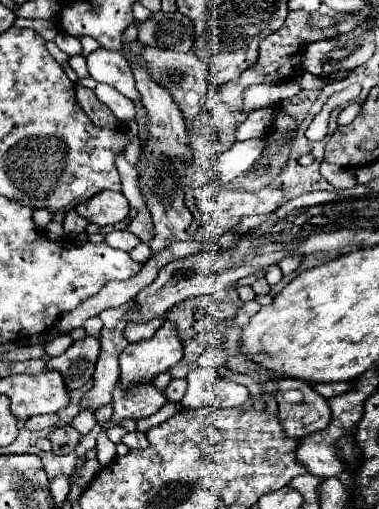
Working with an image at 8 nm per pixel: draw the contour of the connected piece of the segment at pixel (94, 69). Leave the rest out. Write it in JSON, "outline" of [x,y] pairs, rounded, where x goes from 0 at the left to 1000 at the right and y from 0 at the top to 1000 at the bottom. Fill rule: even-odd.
{"outline":[[[256,96],[230,108],[230,136],[235,147],[251,159],[282,163],[303,171],[314,183],[325,183],[340,194],[367,194],[356,159],[351,159],[351,139],[340,132],[340,120],[330,116],[325,100],[309,96]]]}

